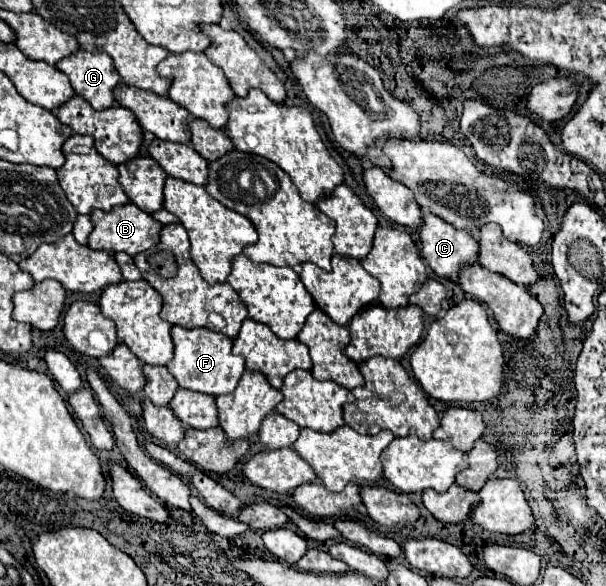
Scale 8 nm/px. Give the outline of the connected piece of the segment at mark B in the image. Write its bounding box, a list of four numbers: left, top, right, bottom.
[89,203,161,255]

